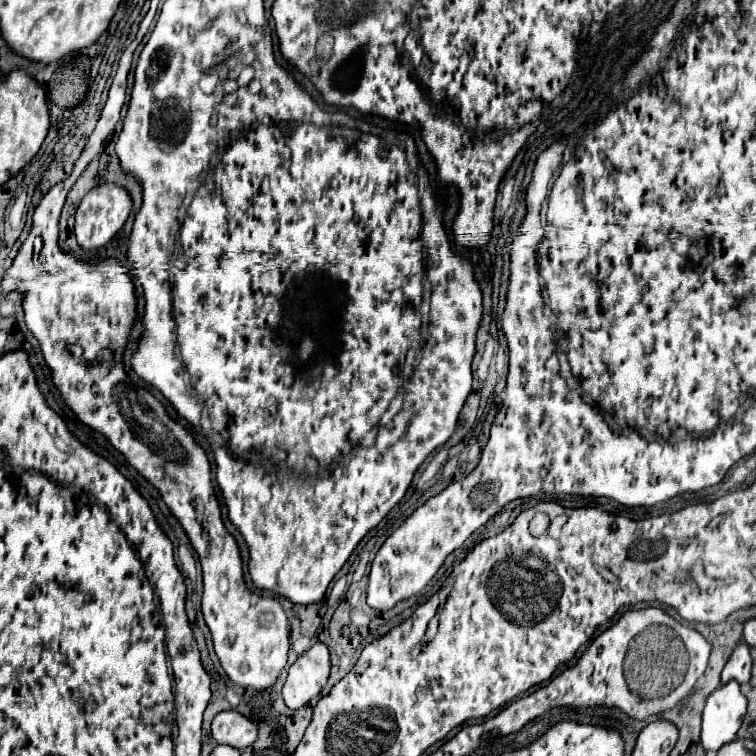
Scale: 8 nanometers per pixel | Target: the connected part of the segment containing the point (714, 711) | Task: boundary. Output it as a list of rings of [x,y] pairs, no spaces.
[[[736,682],[714,690],[704,708],[700,744],[706,754],[716,754],[736,738],[746,714],[746,698]]]

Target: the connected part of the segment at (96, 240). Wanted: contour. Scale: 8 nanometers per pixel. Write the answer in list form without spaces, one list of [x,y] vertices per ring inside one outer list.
[[[102,182],[96,188],[92,188],[80,202],[78,210],[76,210],[76,226],[74,226],[74,234],[78,244],[84,250],[96,250],[102,248],[106,242],[110,242],[124,226],[128,214],[132,210],[132,198],[130,194],[112,182]]]

